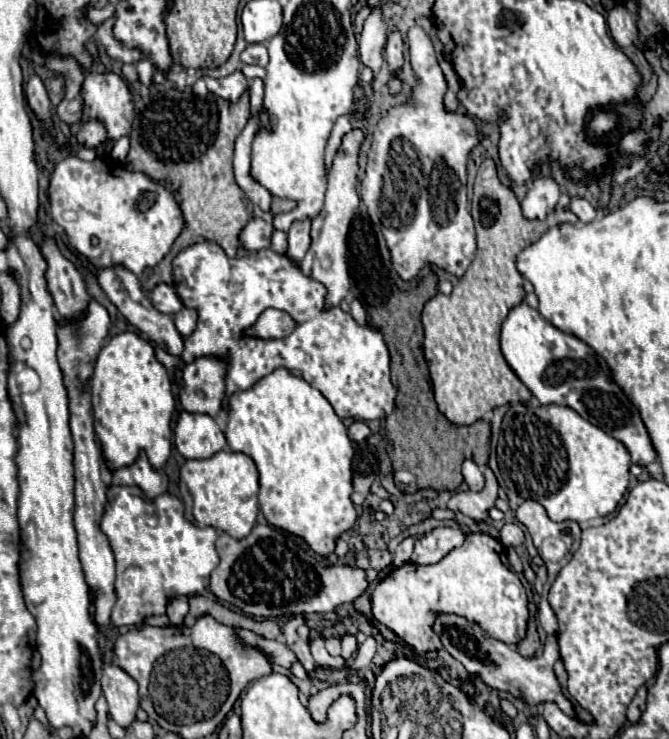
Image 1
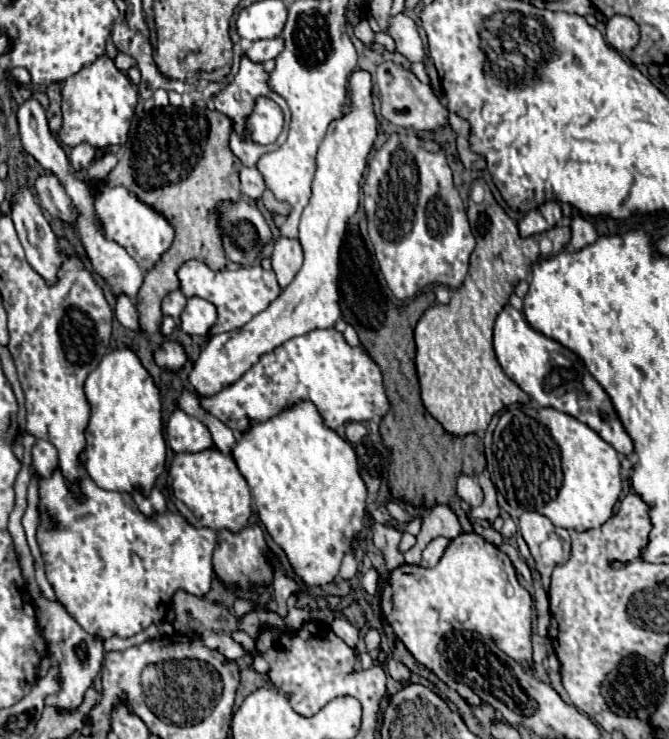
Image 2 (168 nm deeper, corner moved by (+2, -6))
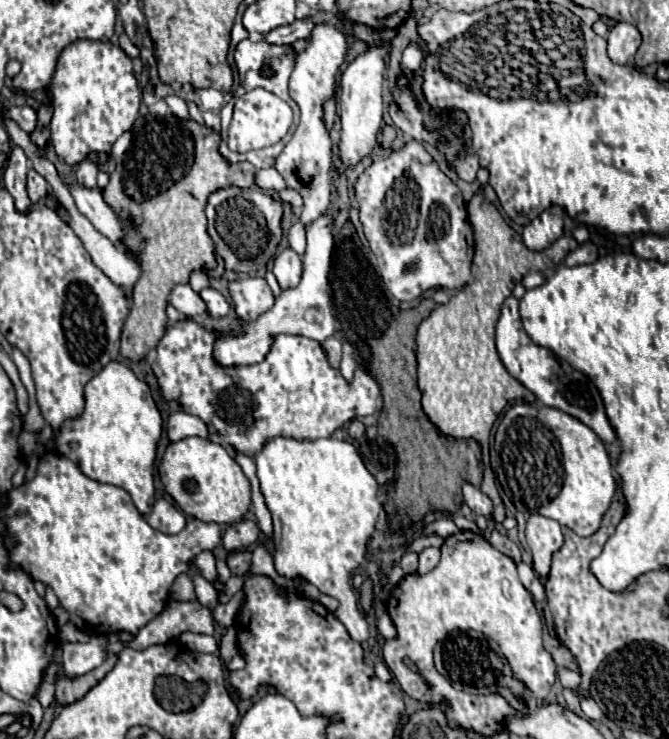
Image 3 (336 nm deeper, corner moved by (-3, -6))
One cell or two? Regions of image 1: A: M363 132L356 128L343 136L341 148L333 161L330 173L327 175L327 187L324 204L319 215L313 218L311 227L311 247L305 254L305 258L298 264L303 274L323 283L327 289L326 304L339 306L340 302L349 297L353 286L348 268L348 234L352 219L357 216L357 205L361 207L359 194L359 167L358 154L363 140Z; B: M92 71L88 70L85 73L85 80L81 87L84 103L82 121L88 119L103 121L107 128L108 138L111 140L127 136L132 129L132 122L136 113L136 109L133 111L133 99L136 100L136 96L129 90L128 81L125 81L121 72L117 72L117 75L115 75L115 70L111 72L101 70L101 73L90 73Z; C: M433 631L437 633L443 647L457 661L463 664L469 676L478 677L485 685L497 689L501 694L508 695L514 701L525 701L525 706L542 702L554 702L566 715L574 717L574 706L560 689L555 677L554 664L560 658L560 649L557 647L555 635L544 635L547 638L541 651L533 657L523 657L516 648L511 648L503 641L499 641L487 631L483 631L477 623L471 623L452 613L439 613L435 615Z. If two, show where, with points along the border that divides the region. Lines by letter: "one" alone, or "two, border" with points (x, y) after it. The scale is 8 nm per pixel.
A: one
B: one
C: one

